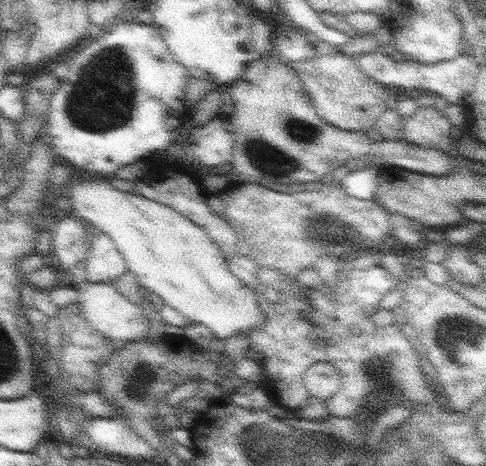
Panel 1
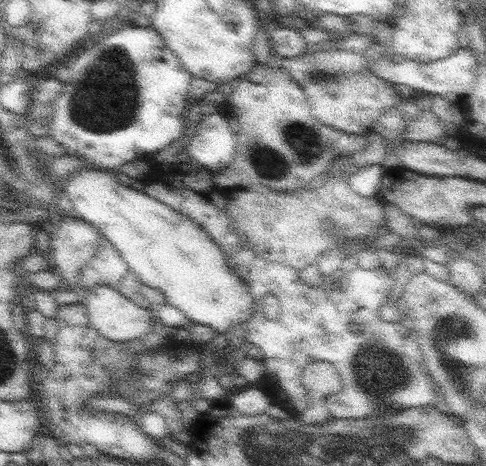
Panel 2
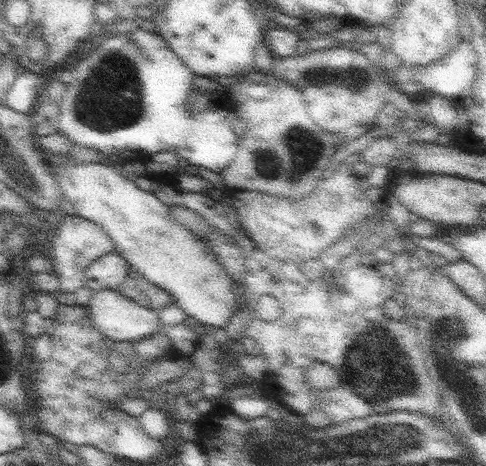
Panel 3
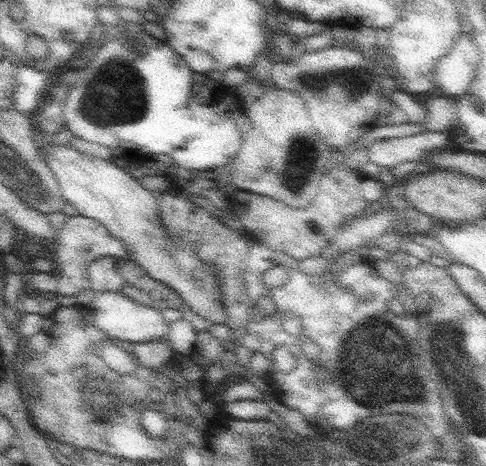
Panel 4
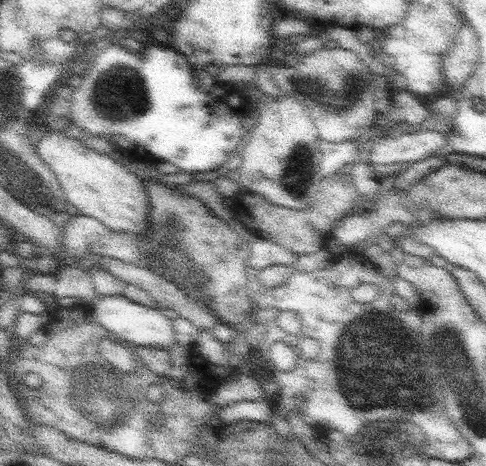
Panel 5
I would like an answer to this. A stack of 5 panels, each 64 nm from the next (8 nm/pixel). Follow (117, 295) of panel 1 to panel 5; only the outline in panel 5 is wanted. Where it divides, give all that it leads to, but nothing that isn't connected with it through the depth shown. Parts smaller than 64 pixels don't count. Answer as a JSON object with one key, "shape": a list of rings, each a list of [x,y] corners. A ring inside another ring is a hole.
{"shape":[[[121,294],[121,296],[99,298],[97,304],[93,306],[93,314],[95,314],[99,326],[105,328],[111,334],[111,338],[115,338],[119,342],[131,342],[137,346],[163,346],[163,348],[175,346],[173,320],[169,320],[165,316],[165,312],[159,310],[157,306],[147,308],[147,306],[137,304]]]}

